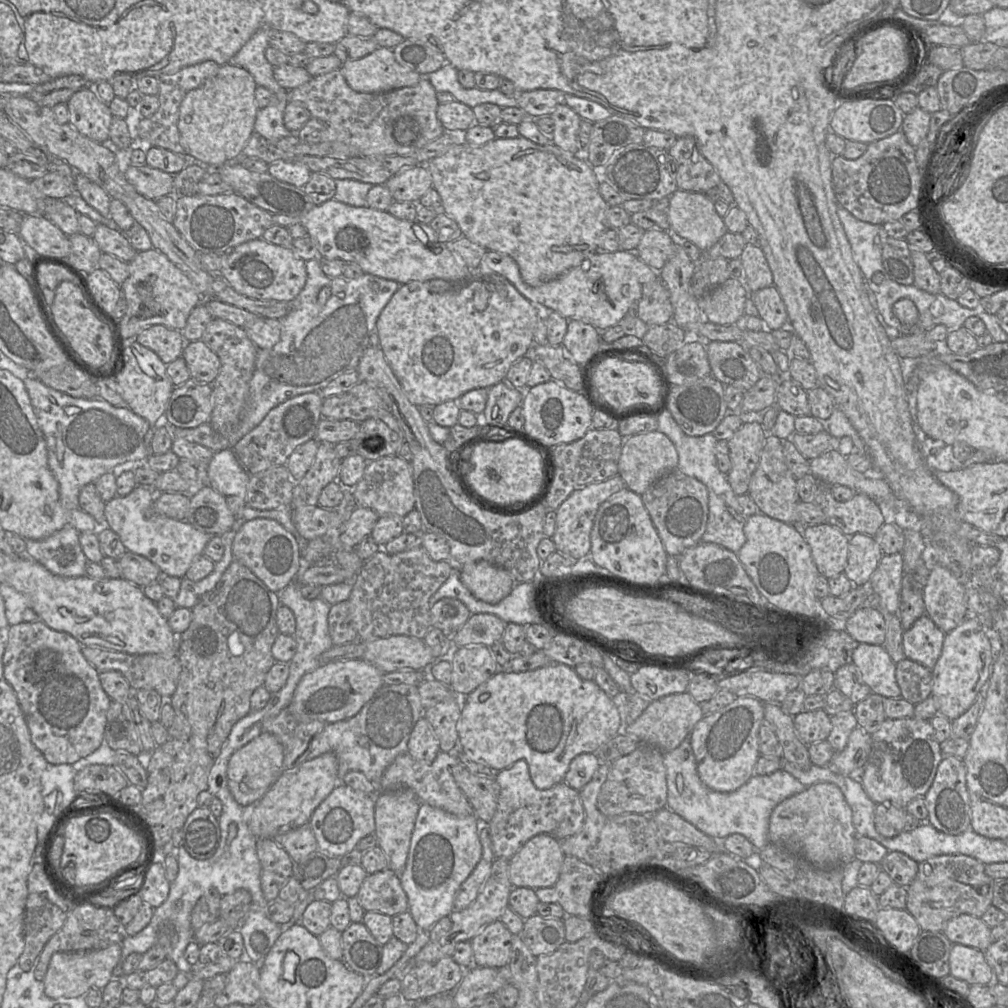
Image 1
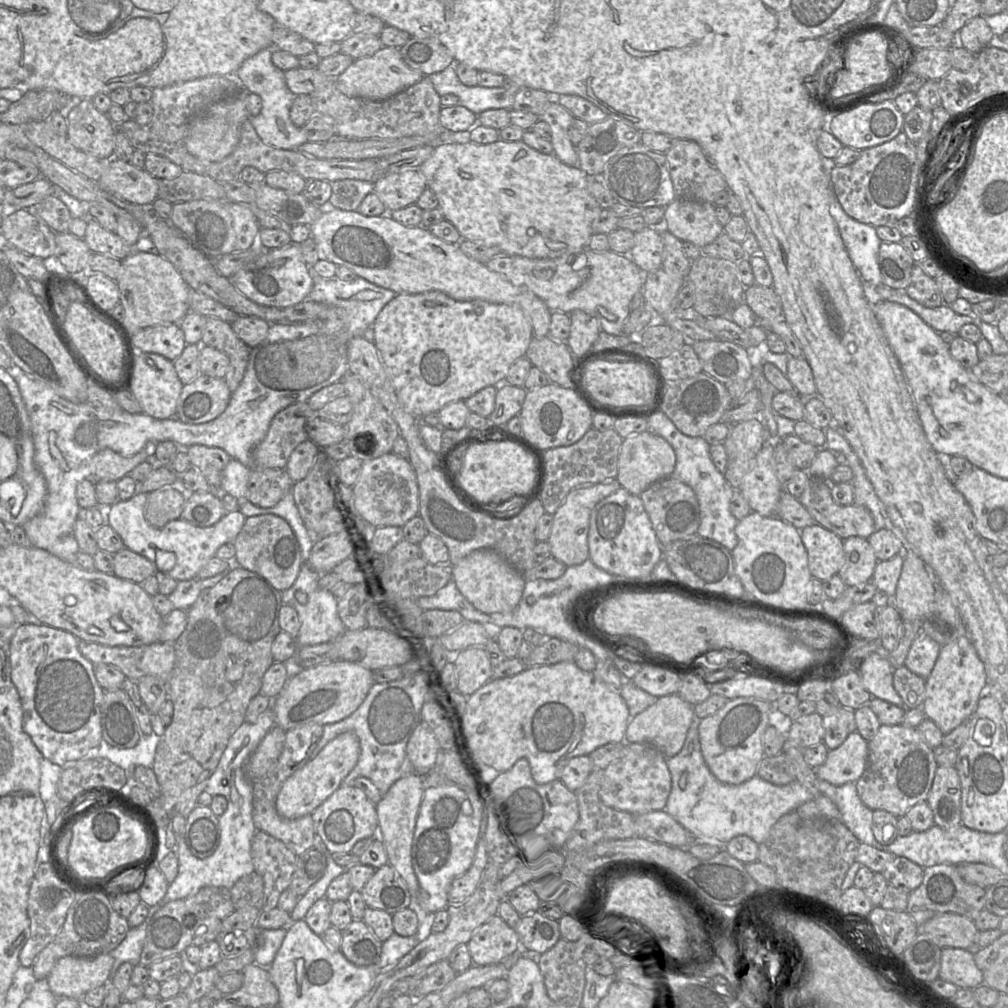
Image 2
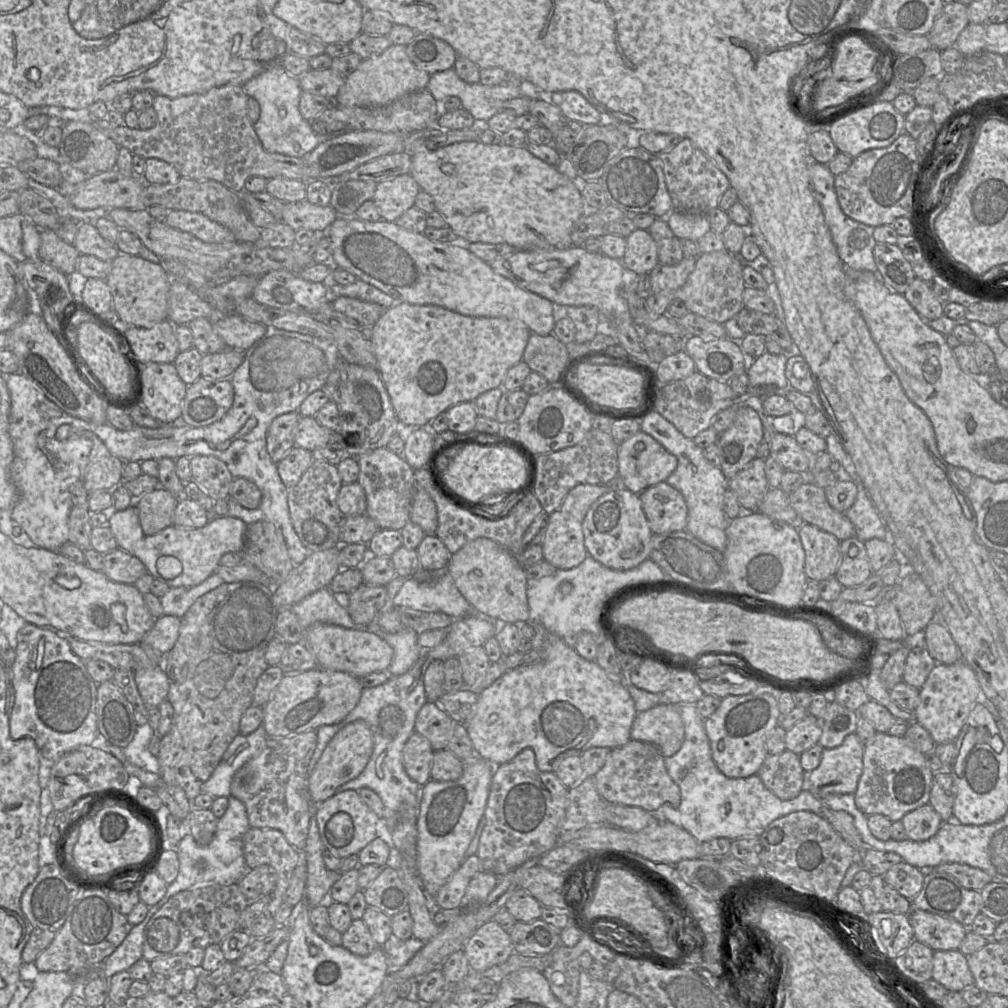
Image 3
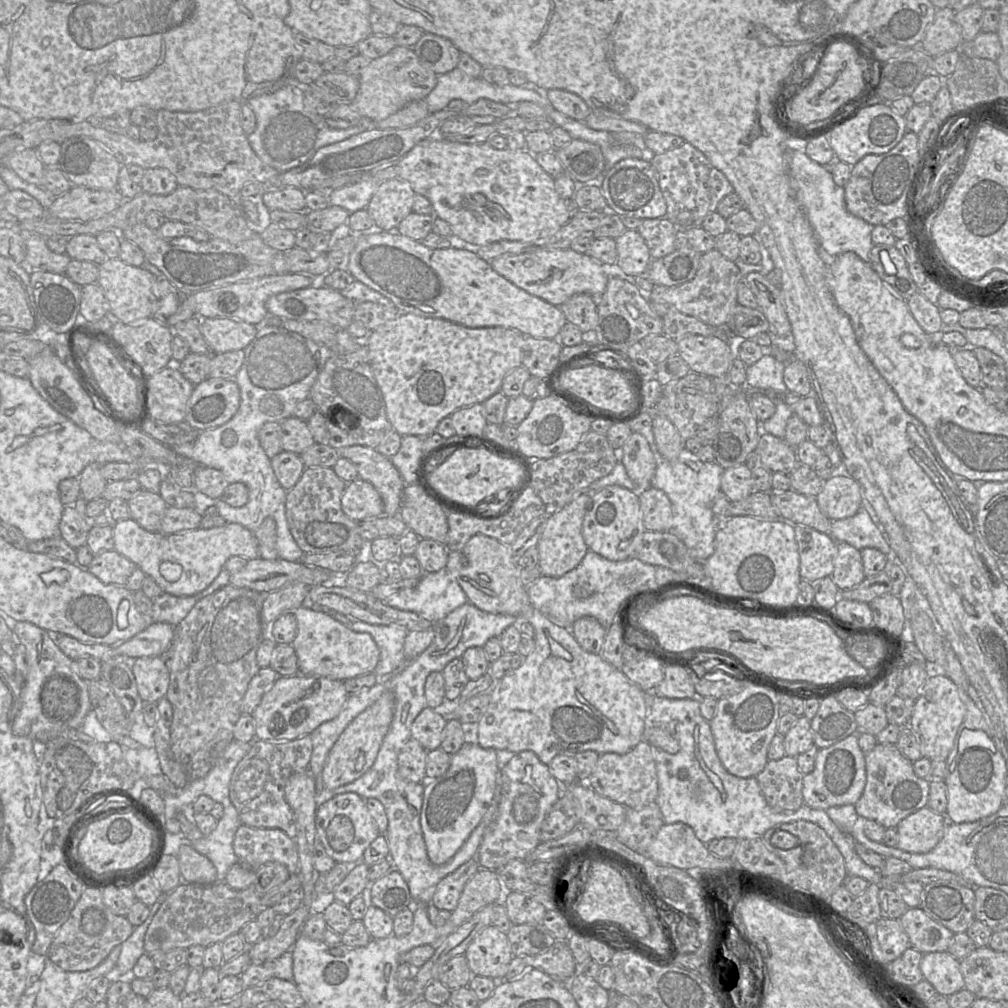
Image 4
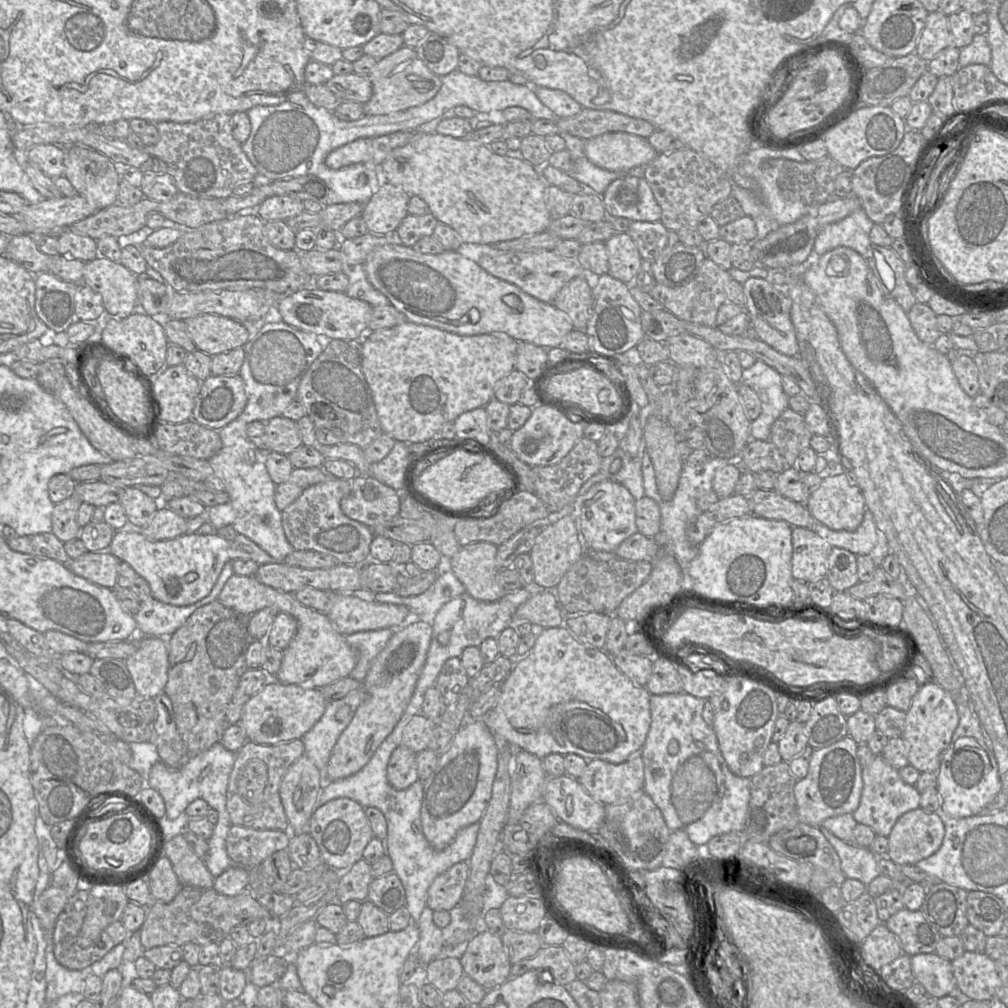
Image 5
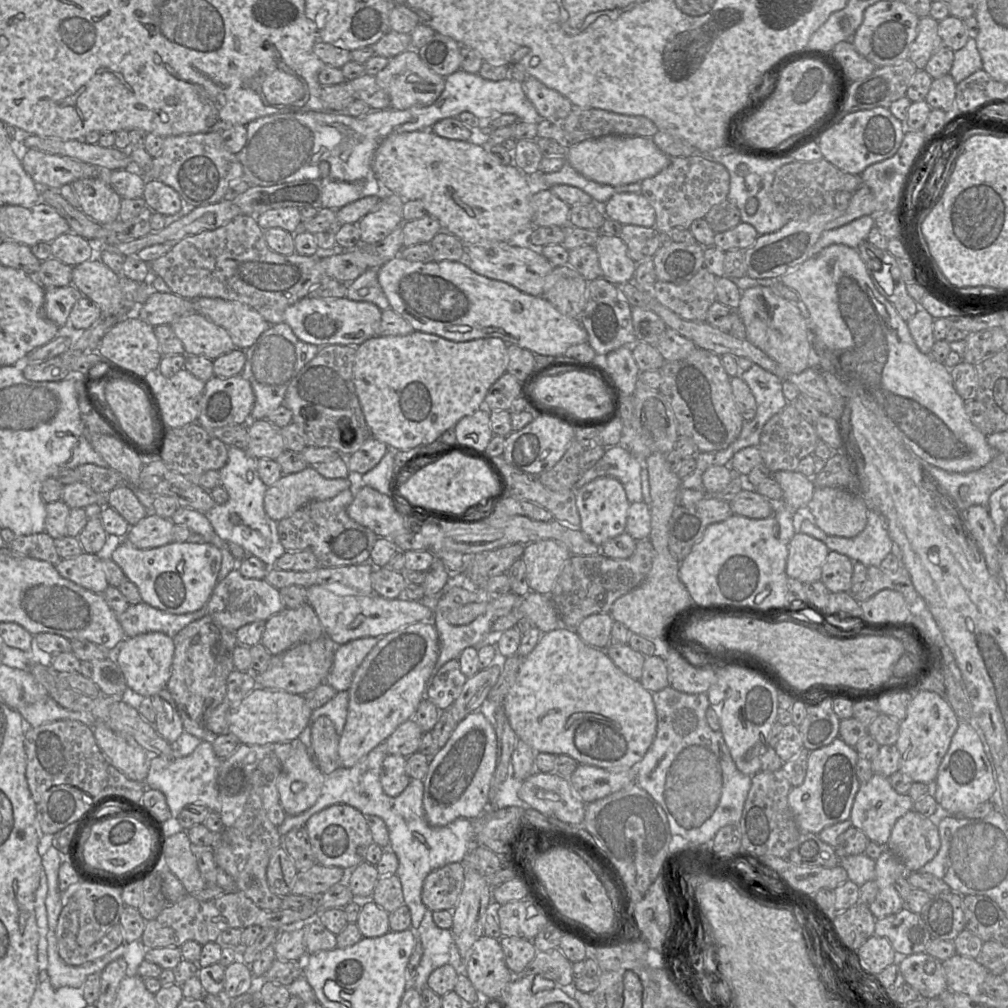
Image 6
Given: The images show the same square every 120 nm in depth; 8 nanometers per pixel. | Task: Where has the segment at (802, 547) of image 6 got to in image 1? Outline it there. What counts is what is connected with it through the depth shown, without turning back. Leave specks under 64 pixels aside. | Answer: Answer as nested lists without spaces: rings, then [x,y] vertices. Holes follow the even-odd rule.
[[[829,523],[806,526],[803,536],[821,575],[832,578],[844,572],[848,559],[848,536]]]

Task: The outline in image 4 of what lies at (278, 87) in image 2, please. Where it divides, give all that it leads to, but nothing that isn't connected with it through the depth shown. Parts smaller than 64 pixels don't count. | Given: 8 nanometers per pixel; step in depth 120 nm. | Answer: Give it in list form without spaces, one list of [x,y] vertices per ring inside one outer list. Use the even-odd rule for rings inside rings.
[[[298,83],[284,85],[272,93],[253,97],[246,103],[249,104],[256,116],[255,130],[252,134],[248,135],[250,146],[261,161],[276,169],[279,173],[284,173],[292,168],[305,164],[324,146],[340,142],[370,128],[376,128],[374,127],[374,123],[377,121],[363,118],[358,125],[347,129],[330,128],[323,116],[315,114],[307,109],[305,106],[304,87]]]

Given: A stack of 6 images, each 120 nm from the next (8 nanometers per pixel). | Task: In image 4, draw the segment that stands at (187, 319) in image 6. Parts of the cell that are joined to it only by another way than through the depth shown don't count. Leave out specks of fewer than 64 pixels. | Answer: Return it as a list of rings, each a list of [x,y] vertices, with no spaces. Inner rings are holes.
[[[203,318],[200,332],[213,354],[244,350],[255,338],[257,327],[228,318]]]

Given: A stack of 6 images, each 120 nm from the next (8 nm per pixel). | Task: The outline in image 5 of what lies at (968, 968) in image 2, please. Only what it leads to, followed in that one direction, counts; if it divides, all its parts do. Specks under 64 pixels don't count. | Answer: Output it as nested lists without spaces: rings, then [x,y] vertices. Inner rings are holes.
[[[936,953],[917,954],[911,956],[912,974],[930,996],[939,999],[956,992],[951,962]]]

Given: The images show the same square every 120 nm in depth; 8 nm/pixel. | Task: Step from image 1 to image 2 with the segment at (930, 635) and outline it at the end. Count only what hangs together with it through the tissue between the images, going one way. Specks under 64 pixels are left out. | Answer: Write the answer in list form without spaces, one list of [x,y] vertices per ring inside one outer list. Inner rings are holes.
[[[920,632],[913,640],[904,665],[914,674],[927,679],[939,656],[941,645]]]

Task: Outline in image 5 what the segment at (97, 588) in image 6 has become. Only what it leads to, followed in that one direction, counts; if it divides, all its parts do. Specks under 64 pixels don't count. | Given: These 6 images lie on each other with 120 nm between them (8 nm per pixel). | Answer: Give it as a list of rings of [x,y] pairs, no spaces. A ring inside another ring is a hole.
[[[87,551],[81,557],[70,560],[67,566],[77,576],[96,585],[114,589],[117,587],[121,562],[109,551]]]

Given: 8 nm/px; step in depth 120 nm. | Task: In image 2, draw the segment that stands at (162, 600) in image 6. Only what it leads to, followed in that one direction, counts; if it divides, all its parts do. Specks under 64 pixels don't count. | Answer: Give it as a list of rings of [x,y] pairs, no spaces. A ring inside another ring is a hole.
[[[136,492],[130,499],[125,501],[117,500],[107,509],[108,524],[120,536],[123,546],[135,553],[138,553],[147,558],[155,568],[156,554],[159,551],[168,551],[176,556],[175,566],[167,572],[158,572],[156,574],[170,577],[176,581],[190,580],[197,578],[200,569],[213,557],[215,557],[217,549],[223,544],[233,543],[237,535],[240,533],[245,516],[239,511],[226,513],[217,523],[210,527],[196,527],[191,523],[182,520],[181,518],[168,522],[162,528],[153,528],[144,518],[144,508],[147,499],[147,494],[144,492]]]

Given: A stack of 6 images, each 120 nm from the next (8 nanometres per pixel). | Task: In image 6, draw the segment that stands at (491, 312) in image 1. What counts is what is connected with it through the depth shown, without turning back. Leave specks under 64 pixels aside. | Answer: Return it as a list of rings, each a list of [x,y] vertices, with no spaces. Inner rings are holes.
[[[420,331],[366,340],[357,346],[353,382],[371,436],[392,450],[408,450],[439,439],[461,418],[484,407],[490,387],[507,371],[507,348],[508,344],[497,337],[455,342]]]

